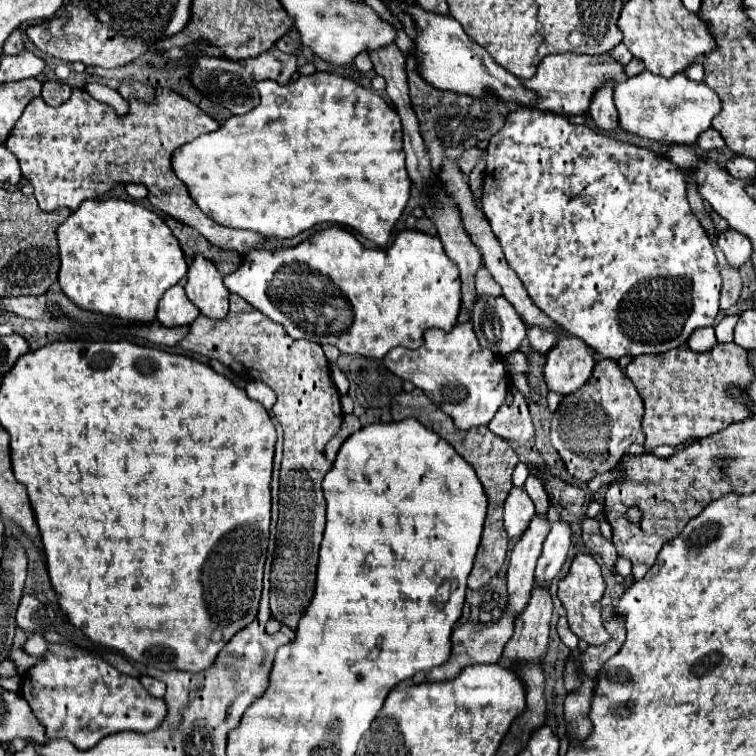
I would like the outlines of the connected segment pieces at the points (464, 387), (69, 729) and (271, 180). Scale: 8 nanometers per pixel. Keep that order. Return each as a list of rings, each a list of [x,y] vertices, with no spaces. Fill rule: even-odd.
[[[472,323],[456,325],[448,333],[428,329],[424,331],[424,343],[418,349],[412,351],[396,347],[384,357],[384,365],[403,381],[412,381],[418,389],[422,389],[462,431],[488,425],[510,387],[510,377],[502,359],[498,361],[498,355],[478,345]]]
[[[52,645],[46,657],[22,675],[22,697],[46,727],[48,739],[68,739],[78,749],[94,747],[102,737],[118,731],[148,733],[166,717],[164,699],[152,697],[142,683],[106,663],[94,651]]]
[[[312,73],[306,77],[298,77],[296,81],[290,81],[288,85],[278,85],[276,81],[260,81],[260,83],[256,83],[256,87],[260,91],[260,105],[258,107],[254,107],[246,115],[230,117],[216,131],[200,135],[198,139],[182,145],[180,151],[176,151],[172,157],[174,173],[182,179],[182,183],[186,183],[188,191],[192,193],[192,199],[196,199],[198,207],[206,215],[210,215],[216,223],[220,223],[224,227],[250,229],[250,231],[256,231],[256,233],[266,235],[266,237],[288,239],[288,237],[296,237],[298,233],[302,233],[302,231],[306,231],[318,223],[340,223],[340,225],[352,227],[362,237],[376,243],[378,247],[386,247],[390,241],[392,227],[396,225],[402,211],[406,209],[406,203],[410,199],[410,187],[412,187],[412,181],[408,179],[408,173],[404,169],[402,125],[400,125],[398,113],[382,97],[378,97],[372,91],[362,89],[354,81],[344,79],[340,75],[334,75],[334,73]]]

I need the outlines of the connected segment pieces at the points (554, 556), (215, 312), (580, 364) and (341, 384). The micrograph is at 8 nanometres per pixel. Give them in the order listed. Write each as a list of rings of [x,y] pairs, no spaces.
[[[562,519],[552,523],[552,529],[544,541],[544,549],[542,549],[542,555],[536,565],[536,583],[538,585],[550,583],[558,575],[560,567],[566,561],[570,541],[572,541],[570,525]]]
[[[196,255],[188,269],[186,279],[188,279],[184,287],[186,295],[204,317],[224,319],[228,315],[230,293],[226,291],[222,275],[216,271],[212,261],[204,259],[202,255]]]
[[[562,337],[546,355],[544,381],[560,397],[578,391],[594,369],[594,351],[578,337]]]
[[[331,366],[331,376],[336,383],[336,389],[340,395],[345,395],[349,389],[349,381],[343,372],[336,366]]]

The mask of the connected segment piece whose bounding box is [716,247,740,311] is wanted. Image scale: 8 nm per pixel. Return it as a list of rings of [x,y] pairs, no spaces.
[[[716,247],[716,255],[718,255],[718,263],[720,263],[720,273],[722,273],[722,279],[724,279],[724,289],[722,289],[722,293],[720,293],[720,307],[726,311],[726,309],[730,309],[730,307],[738,301],[738,297],[740,297],[740,275],[738,275],[736,269],[732,269],[732,267],[724,261],[724,257],[722,257],[722,253],[718,251],[718,247]]]

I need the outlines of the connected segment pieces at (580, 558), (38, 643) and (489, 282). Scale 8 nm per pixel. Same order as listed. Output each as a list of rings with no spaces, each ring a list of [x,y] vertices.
[[[578,553],[574,557],[570,573],[564,579],[560,579],[560,583],[558,583],[558,597],[568,613],[568,625],[574,631],[574,635],[578,635],[588,645],[602,645],[602,643],[610,641],[610,633],[602,625],[600,599],[604,595],[604,589],[606,589],[606,585],[604,585],[600,565],[594,561],[592,555],[586,555],[586,553]]]
[[[33,633],[27,638],[23,650],[29,655],[41,657],[47,652],[48,643],[41,634]]]
[[[480,267],[480,271],[476,273],[476,291],[478,295],[492,295],[492,297],[500,297],[500,285],[492,279],[492,275],[486,271],[486,267]]]

